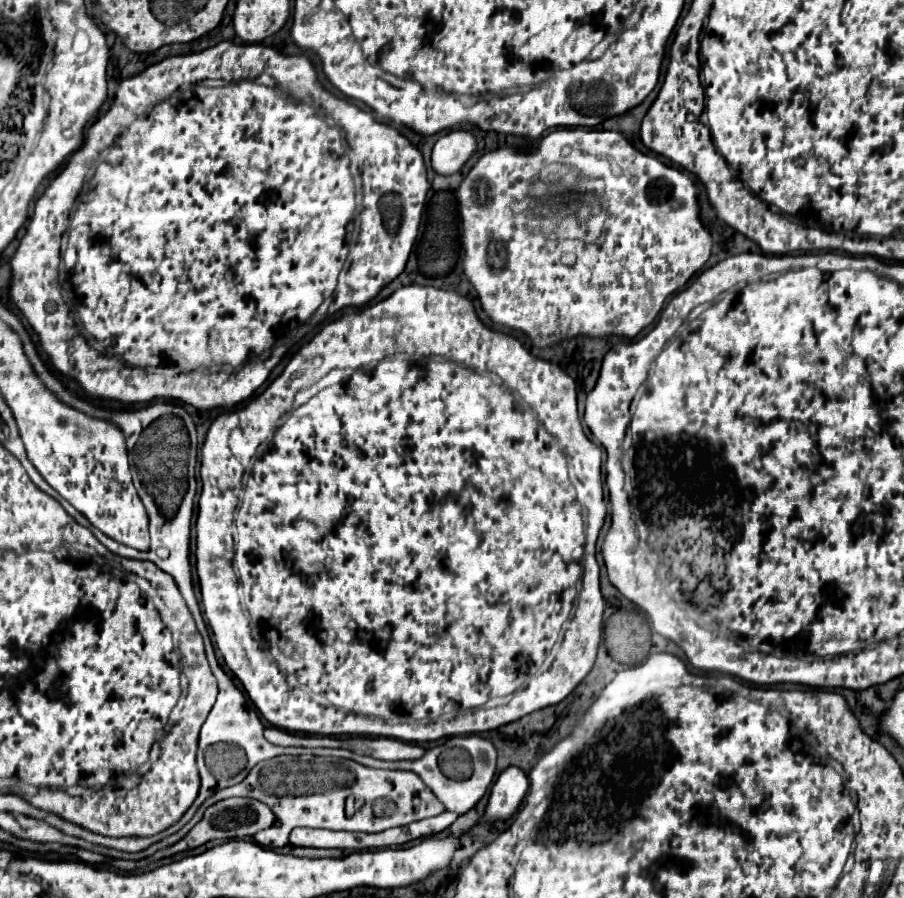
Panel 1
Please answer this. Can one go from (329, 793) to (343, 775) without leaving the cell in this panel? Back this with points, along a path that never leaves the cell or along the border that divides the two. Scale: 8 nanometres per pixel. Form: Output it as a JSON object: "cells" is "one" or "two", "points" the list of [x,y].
{"cells":"one","points":[[332,782]]}

